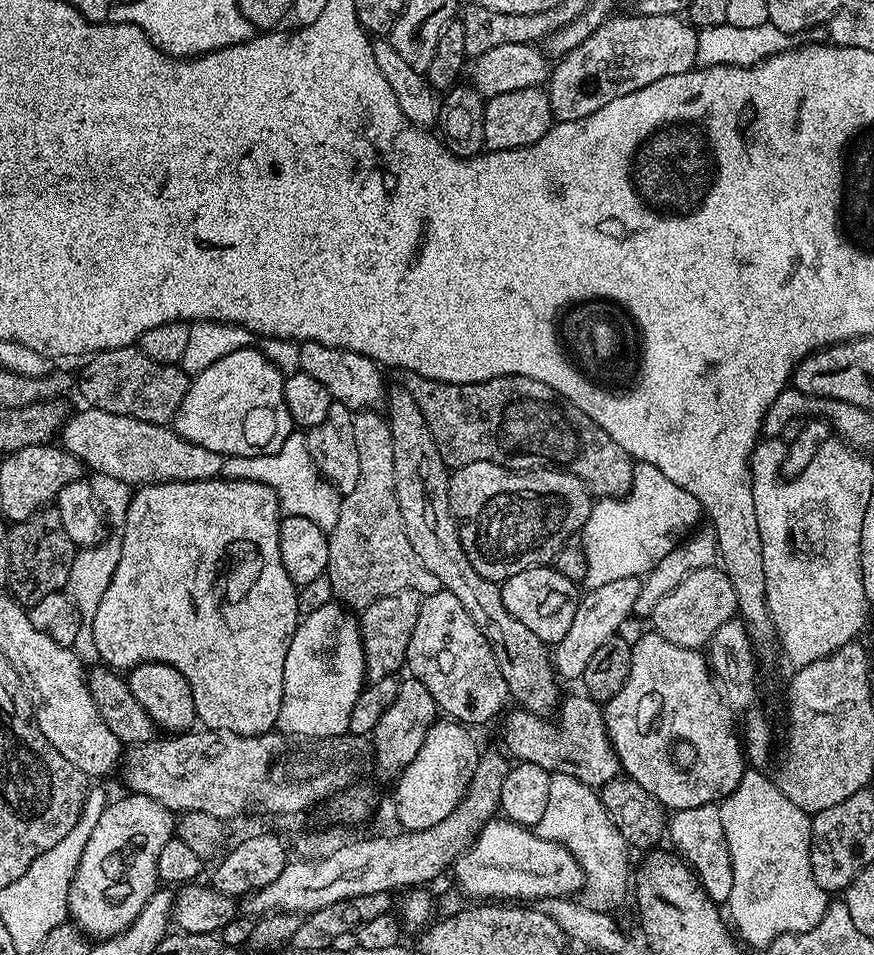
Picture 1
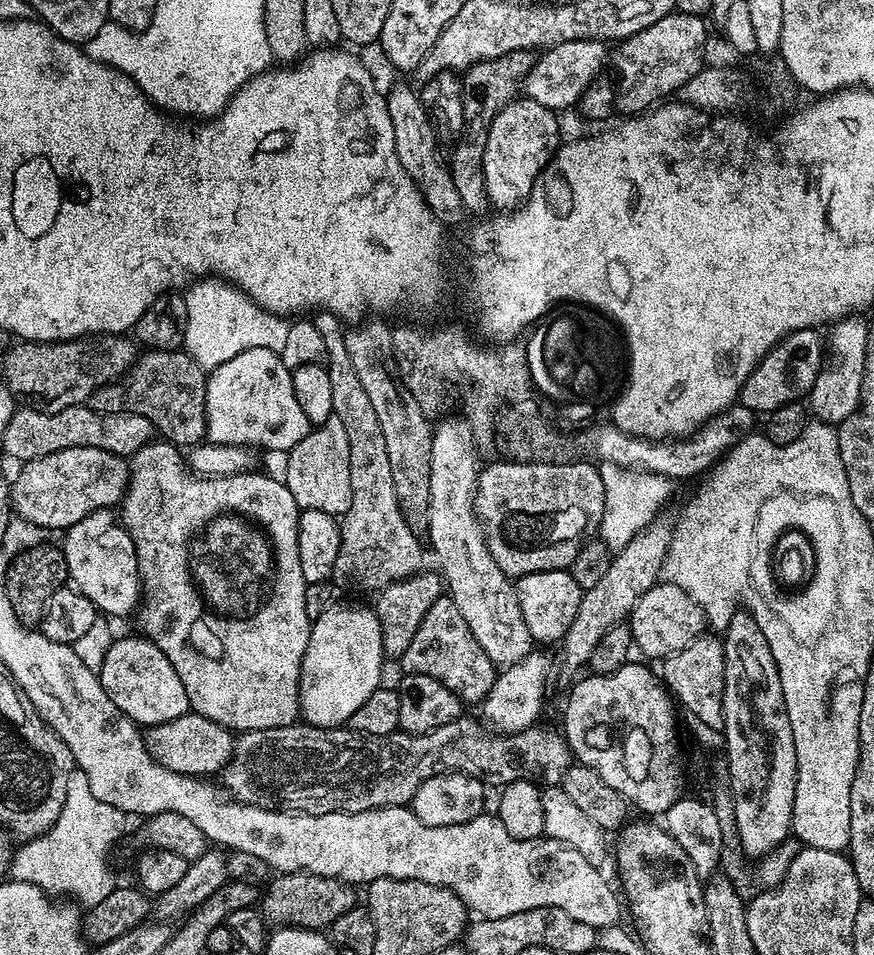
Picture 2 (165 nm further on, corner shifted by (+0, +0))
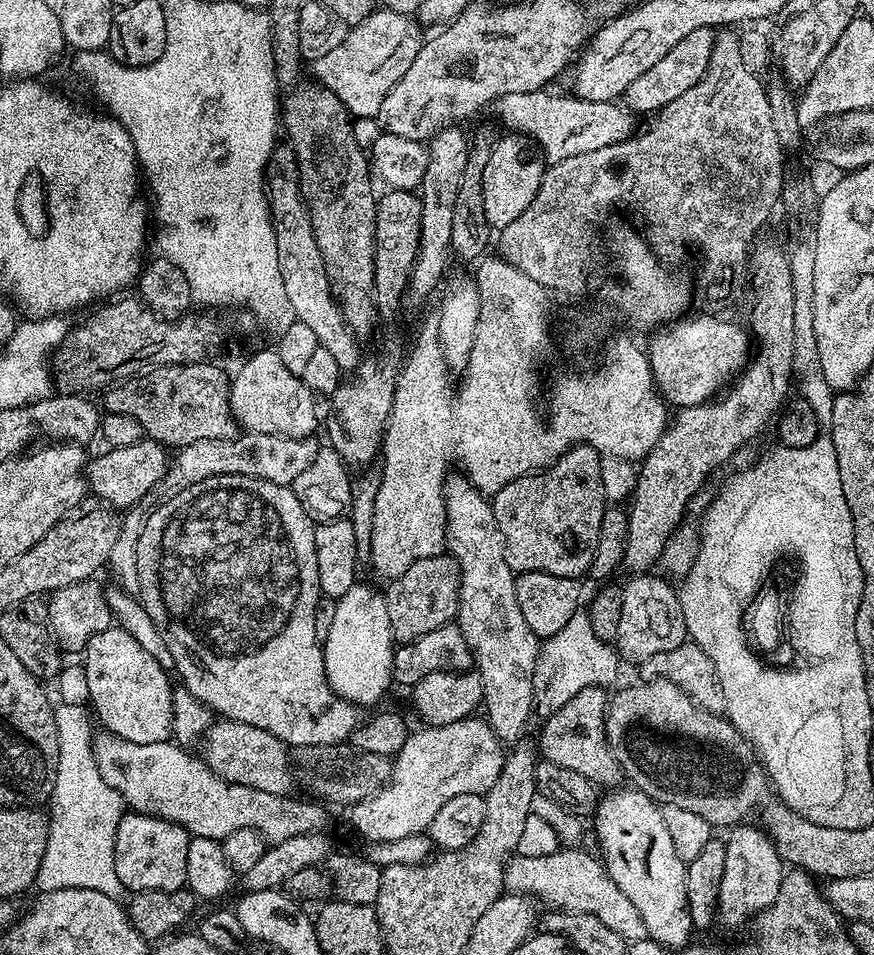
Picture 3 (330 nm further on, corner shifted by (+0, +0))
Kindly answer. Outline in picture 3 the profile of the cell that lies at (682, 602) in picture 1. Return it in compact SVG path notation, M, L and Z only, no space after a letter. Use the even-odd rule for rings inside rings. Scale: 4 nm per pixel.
M636 574L631 577L629 584L623 585L622 619L618 622L618 634L614 641L614 648L619 659L629 660L633 666L643 664L646 658L654 658L654 654L666 654L666 650L674 650L674 646L682 646L688 640L686 622L682 618L680 597L675 587L671 588L666 581L656 574Z

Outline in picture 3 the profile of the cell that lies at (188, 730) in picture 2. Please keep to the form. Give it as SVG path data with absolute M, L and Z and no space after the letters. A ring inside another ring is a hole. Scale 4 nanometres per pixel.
M237 720L215 721L205 732L201 746L205 764L214 775L224 781L279 796L289 795L293 791L291 788L292 784L294 788L294 760L290 755L289 745L258 726L250 726Z

